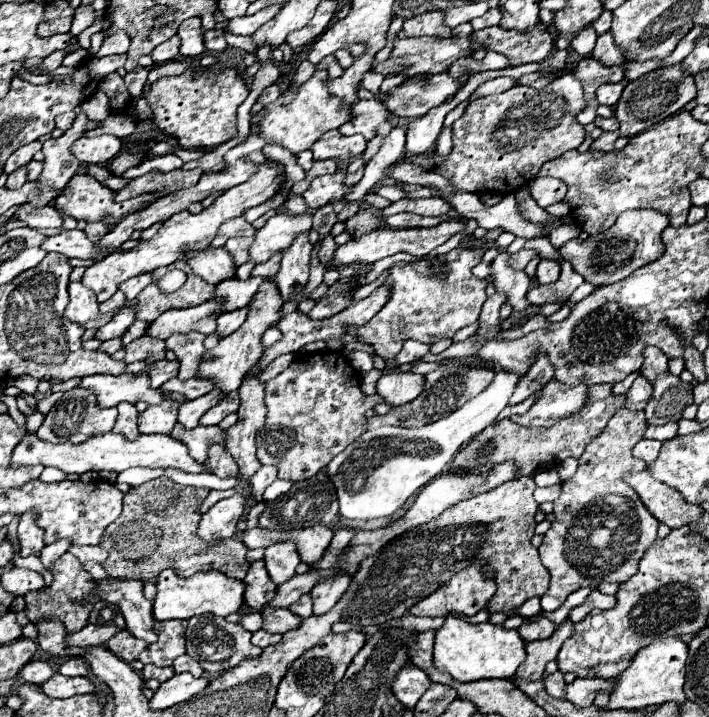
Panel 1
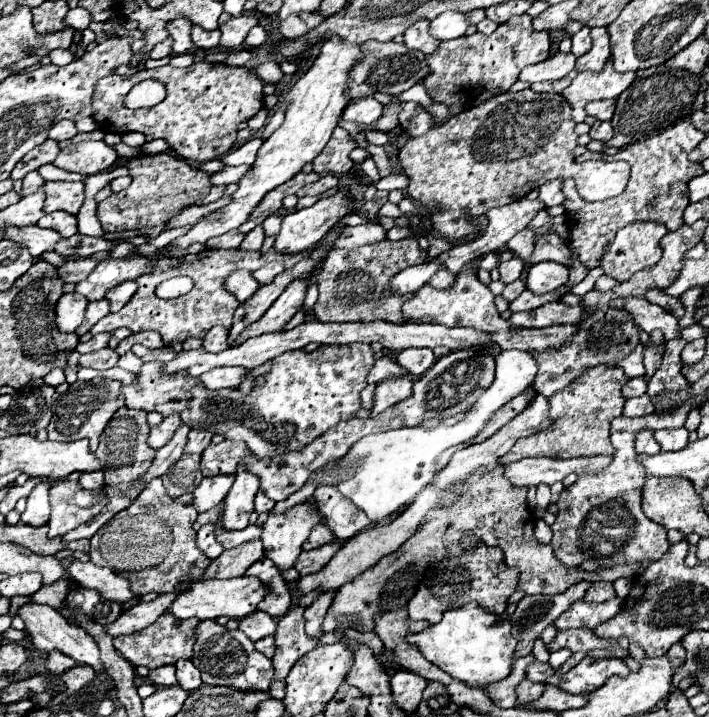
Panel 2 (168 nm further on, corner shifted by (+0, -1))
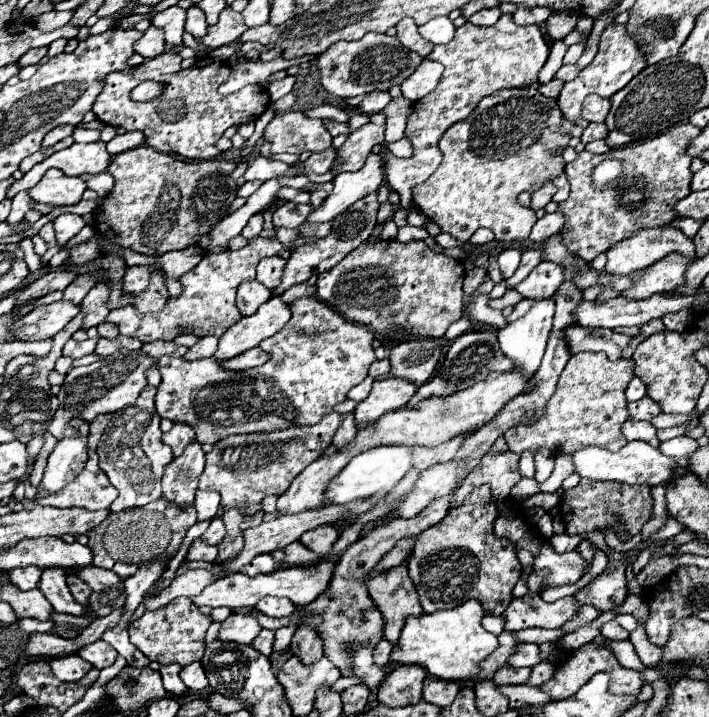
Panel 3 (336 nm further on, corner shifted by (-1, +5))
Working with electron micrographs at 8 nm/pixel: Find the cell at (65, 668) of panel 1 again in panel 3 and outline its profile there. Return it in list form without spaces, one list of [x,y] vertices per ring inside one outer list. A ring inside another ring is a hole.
[[[121,608],[113,610],[109,616],[105,618],[97,618],[91,622],[91,626],[87,626],[79,636],[75,638],[61,638],[55,636],[51,632],[47,634],[31,634],[25,654],[27,656],[69,656],[69,654],[77,654],[83,646],[95,642],[99,636],[103,634],[107,628],[113,628],[119,622],[121,616]]]

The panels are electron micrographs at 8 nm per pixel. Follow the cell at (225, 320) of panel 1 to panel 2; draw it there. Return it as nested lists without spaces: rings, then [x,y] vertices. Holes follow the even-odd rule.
[[[214,326],[214,328],[204,336],[202,348],[204,348],[204,350],[210,350],[210,352],[226,350],[226,348],[228,348],[226,338],[228,338],[228,330],[222,328],[222,326]]]

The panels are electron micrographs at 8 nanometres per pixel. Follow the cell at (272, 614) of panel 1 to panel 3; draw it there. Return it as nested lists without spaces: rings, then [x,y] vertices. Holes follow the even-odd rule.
[[[231,614],[219,630],[219,640],[233,640],[237,644],[251,644],[259,632],[261,632],[261,626],[255,616]]]

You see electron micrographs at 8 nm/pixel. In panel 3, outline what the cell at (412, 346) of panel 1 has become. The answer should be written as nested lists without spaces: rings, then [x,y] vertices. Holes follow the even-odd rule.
[[[405,340],[405,344],[395,344],[391,348],[391,374],[413,384],[423,384],[433,374],[439,356],[441,346],[435,344],[435,340]]]

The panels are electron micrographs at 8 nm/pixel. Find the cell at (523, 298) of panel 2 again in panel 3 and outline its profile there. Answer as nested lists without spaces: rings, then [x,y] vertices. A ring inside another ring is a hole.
[[[507,290],[507,292],[503,294],[503,298],[499,298],[499,300],[489,300],[489,306],[503,310],[503,308],[507,308],[507,306],[515,306],[515,304],[519,304],[521,300],[523,300],[523,296],[521,296],[519,292],[515,292],[515,290]]]

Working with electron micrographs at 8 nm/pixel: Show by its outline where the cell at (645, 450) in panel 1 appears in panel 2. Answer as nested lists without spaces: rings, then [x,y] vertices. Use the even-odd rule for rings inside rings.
[[[640,430],[636,434],[636,452],[638,454],[658,454],[660,446],[654,440],[654,430]]]

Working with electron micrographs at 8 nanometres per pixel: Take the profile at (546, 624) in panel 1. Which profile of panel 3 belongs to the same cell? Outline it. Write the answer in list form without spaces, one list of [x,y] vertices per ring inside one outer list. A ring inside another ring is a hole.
[[[607,640],[605,646],[615,652],[615,658],[625,666],[625,668],[631,668],[631,670],[643,670],[645,666],[641,664],[639,656],[635,654],[635,648],[629,640]]]

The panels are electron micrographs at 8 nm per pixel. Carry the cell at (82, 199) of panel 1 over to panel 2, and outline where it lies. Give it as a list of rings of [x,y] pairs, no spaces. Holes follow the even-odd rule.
[[[46,182],[46,202],[44,212],[64,210],[68,214],[78,214],[84,202],[84,184],[82,182]]]

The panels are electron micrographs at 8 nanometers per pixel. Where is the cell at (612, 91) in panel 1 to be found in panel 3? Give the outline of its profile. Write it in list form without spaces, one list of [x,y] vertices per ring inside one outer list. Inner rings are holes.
[[[587,96],[583,102],[583,112],[581,118],[589,120],[589,122],[605,122],[605,116],[611,108],[609,98],[601,98],[601,96]]]

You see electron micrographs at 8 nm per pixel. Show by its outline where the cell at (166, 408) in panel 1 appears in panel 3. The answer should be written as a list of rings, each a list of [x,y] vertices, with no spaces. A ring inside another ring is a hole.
[[[173,424],[173,428],[163,434],[163,444],[171,446],[173,456],[179,456],[189,440],[193,440],[193,428],[189,428],[189,424]]]

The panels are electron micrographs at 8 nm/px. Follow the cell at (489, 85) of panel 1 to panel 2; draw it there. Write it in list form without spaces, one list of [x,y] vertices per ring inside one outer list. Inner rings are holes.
[[[558,52],[550,58],[546,58],[544,62],[540,64],[534,64],[534,66],[528,66],[520,72],[520,80],[524,82],[544,82],[544,80],[560,80],[564,78],[572,68],[574,68],[574,62],[576,62],[576,56],[572,52],[564,54],[564,52]]]

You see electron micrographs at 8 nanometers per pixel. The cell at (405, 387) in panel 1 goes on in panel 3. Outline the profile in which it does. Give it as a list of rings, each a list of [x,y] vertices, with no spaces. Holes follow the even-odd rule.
[[[405,378],[375,380],[371,394],[363,402],[359,402],[359,406],[355,410],[355,420],[357,422],[377,420],[385,412],[397,410],[411,400],[415,390],[417,390],[417,386]]]

